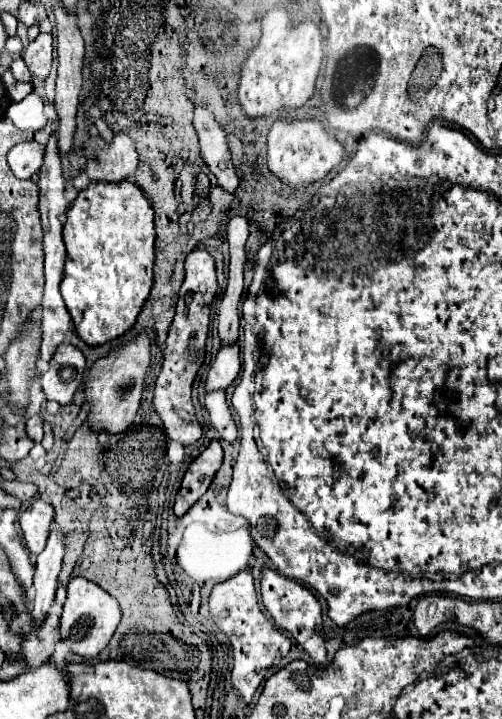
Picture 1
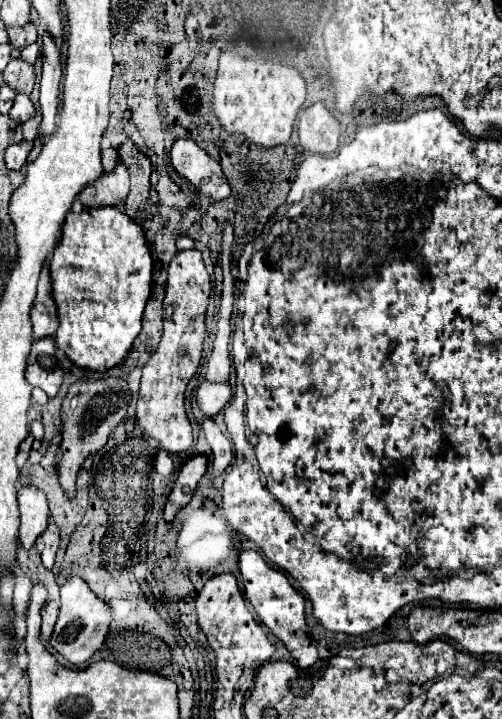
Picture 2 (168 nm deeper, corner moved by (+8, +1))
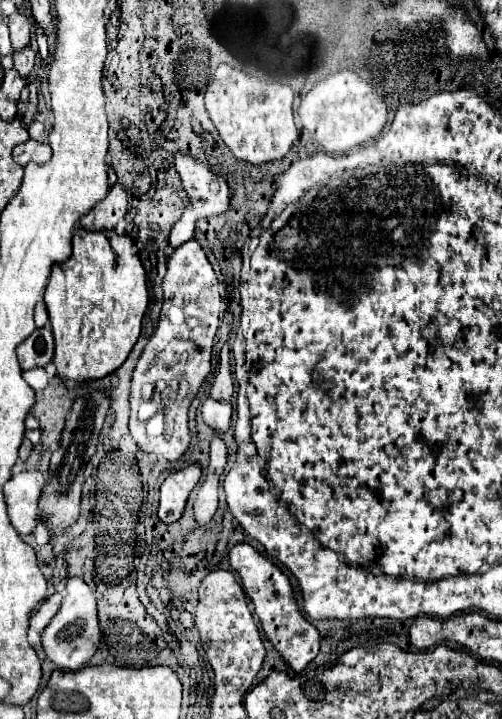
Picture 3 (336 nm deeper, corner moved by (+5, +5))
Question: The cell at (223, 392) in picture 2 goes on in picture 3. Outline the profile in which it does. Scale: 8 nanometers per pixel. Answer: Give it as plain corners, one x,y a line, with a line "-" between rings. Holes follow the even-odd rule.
207,398
201,406
203,412
203,420
217,432
225,432
229,428
231,422
231,404
225,402
217,402
213,398

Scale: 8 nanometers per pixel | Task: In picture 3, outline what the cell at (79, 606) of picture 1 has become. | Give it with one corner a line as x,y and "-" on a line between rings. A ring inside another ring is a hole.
73,576
67,580
67,594
63,598
59,612
41,634
43,650
49,656
49,660
53,660
63,670
79,670
91,660
91,656
99,648
99,642
101,642
101,628
97,620
97,598
83,578

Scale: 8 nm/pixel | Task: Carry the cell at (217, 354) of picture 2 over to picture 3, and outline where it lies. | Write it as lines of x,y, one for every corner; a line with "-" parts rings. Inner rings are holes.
229,344
221,348
219,354
219,364
213,374
211,382
211,396
223,402
229,402
233,394
233,376
231,376
231,366
229,366

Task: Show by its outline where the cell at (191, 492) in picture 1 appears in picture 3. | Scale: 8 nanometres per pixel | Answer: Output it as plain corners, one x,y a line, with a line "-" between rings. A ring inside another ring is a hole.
197,462
169,474
169,478
161,486
161,502
157,510
161,522
171,524
181,518
189,492
197,486
199,478
201,478
201,466

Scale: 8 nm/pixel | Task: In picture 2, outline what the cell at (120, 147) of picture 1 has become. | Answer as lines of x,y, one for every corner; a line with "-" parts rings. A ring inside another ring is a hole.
116,164
114,172
102,174
94,184
88,184
82,194
80,202
88,208
100,208
100,206
120,206
124,204
130,190
128,182
128,170
124,164

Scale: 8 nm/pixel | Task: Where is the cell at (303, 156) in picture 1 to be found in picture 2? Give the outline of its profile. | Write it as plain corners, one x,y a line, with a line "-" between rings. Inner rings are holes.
316,102
304,108
298,122
298,136
304,150
328,156
338,148
340,126
324,102

